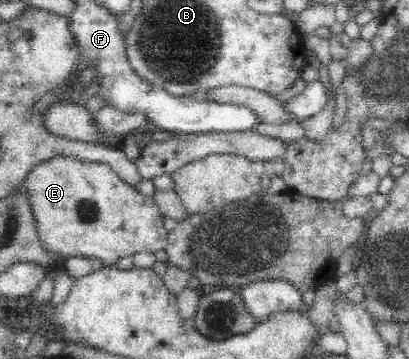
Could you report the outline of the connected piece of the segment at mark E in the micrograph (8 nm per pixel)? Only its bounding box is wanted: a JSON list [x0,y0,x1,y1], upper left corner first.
[21,155,169,268]

